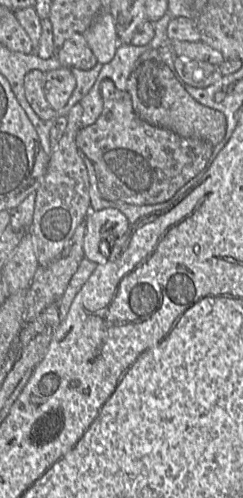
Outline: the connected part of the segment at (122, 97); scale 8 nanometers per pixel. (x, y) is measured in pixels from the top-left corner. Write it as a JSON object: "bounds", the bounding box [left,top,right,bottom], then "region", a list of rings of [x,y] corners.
{"bounds":[76,79,213,205],"region":[[[110,79],[102,82],[101,96],[103,109],[99,118],[95,123],[80,128],[76,145],[92,162],[98,189],[104,199],[132,205],[166,202],[180,188],[204,173],[213,152],[211,143],[184,138],[144,121],[135,112],[127,90],[117,89]]]}

